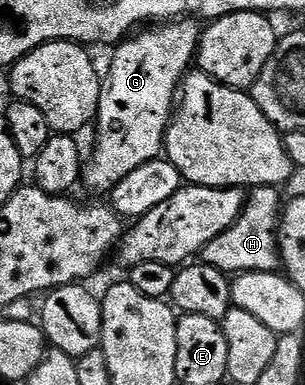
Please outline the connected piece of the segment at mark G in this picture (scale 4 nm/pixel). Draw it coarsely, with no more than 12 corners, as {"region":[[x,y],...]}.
{"region":[[201,26],[114,47],[81,175],[103,196],[164,153]]}

